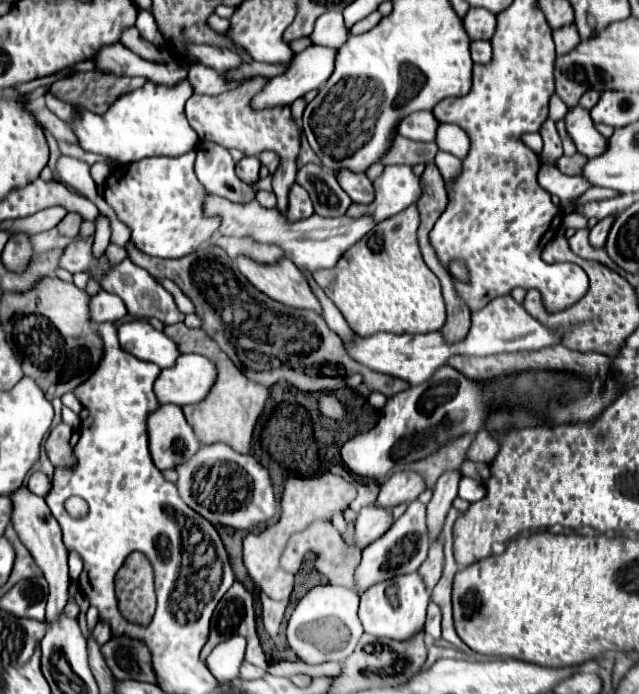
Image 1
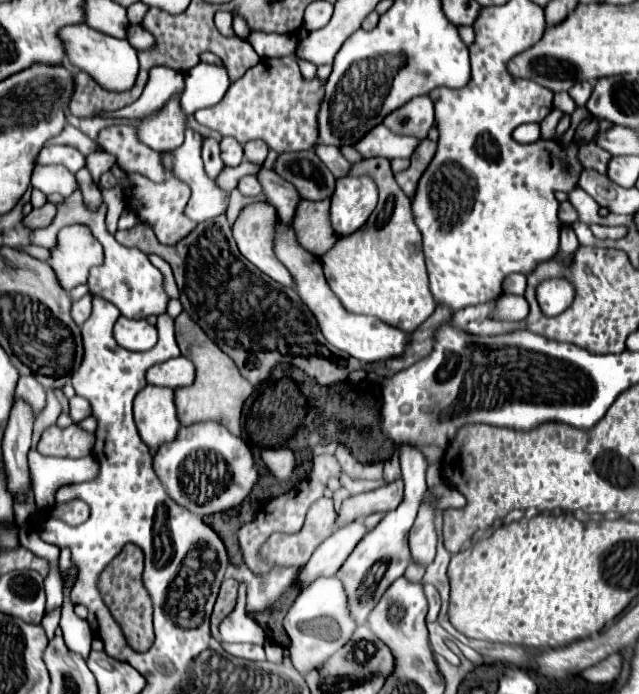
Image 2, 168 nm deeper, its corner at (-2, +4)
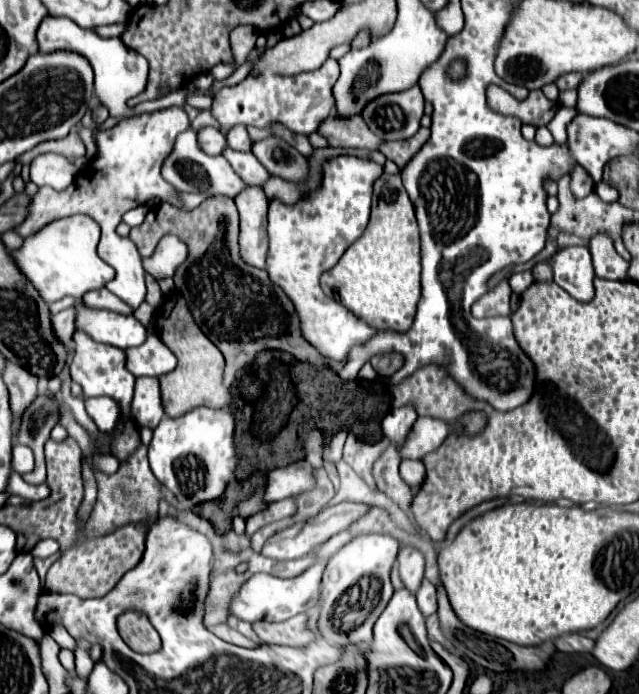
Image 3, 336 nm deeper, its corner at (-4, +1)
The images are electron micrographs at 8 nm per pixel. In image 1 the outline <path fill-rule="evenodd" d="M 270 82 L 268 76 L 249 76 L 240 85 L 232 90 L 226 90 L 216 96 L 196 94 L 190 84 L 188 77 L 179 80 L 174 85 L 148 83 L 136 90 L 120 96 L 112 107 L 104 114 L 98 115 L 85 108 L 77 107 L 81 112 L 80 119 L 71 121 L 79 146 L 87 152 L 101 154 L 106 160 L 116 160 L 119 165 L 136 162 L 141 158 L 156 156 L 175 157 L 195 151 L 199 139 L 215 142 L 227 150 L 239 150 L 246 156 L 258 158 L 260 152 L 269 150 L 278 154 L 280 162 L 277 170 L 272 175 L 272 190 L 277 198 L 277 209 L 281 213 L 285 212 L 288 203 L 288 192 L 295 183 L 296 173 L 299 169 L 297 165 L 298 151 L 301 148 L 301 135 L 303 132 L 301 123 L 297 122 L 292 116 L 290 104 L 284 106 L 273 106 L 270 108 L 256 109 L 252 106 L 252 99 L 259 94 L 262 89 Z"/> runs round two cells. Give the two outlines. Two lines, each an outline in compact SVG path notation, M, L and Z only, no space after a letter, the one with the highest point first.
M249 76L232 90L226 90L216 96L194 93L185 105L188 123L194 128L199 139L215 142L227 150L239 150L246 156L258 158L260 152L269 150L278 154L280 162L272 175L272 190L277 198L277 209L285 212L288 203L288 192L295 183L298 151L301 148L301 123L292 116L290 104L256 109L252 106L252 99L259 94L270 82L268 76Z
M188 77L179 80L174 85L156 84L149 81L144 86L141 86L141 88L120 96L112 104L112 107L102 115L89 112L83 107L77 107L78 111L81 112L81 117L80 119L71 121L71 125L74 127L74 132L76 137L78 137L80 147L87 150L87 152L101 154L106 160L116 160L119 165L136 162L141 158L180 156L186 154L186 152L195 151L199 141L199 136L188 123L185 113L186 101L194 93Z

